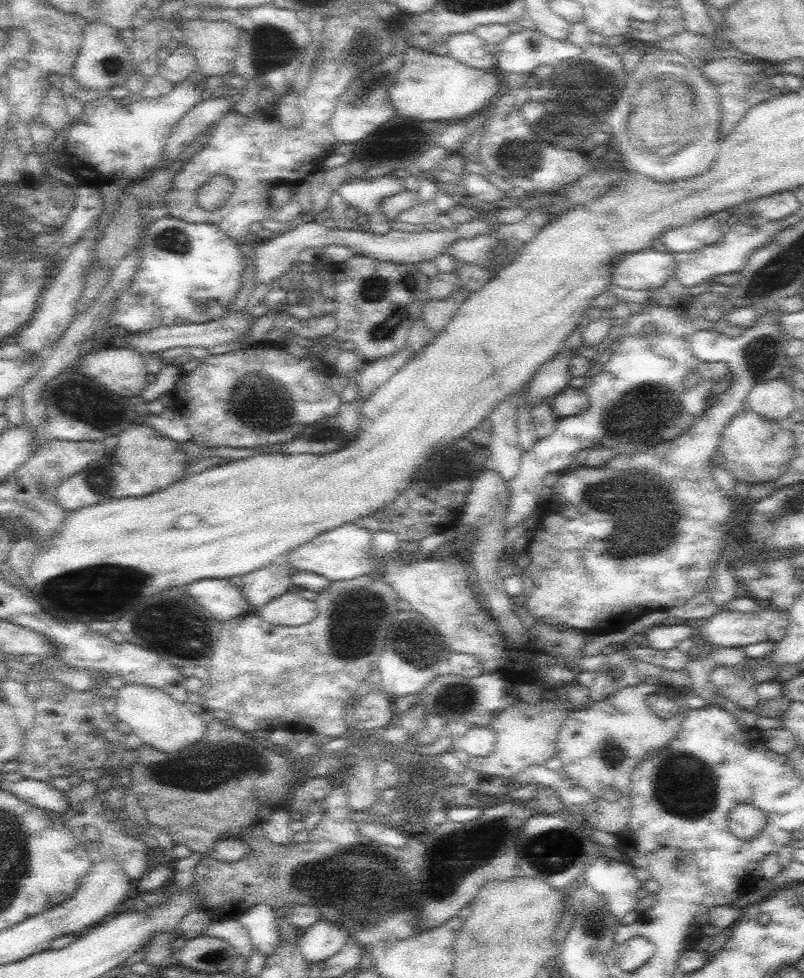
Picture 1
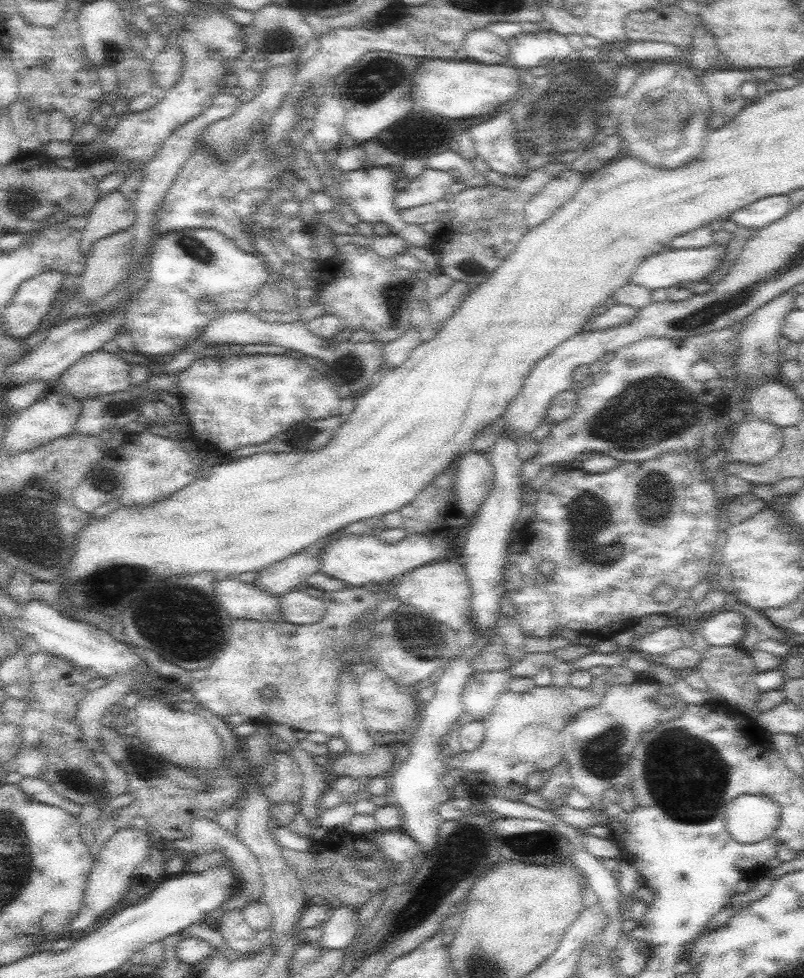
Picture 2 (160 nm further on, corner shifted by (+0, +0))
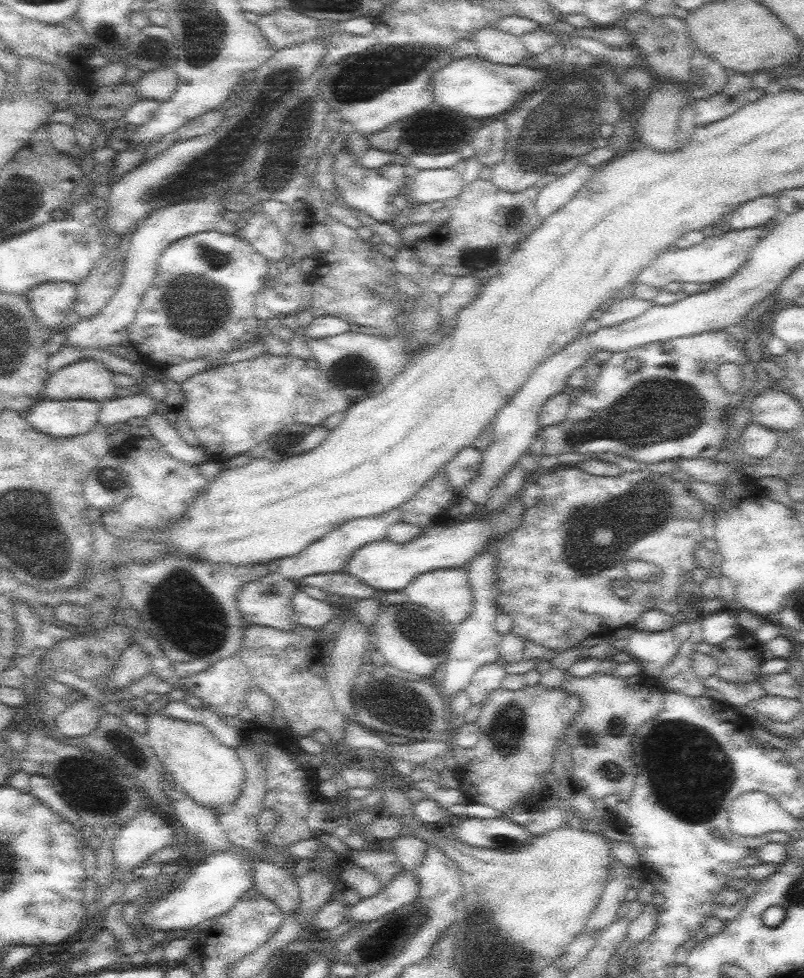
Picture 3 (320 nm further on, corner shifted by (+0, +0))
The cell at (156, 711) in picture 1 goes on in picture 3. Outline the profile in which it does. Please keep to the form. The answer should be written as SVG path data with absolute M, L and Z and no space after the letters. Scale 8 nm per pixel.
M162 710L146 714L146 735L153 752L164 765L173 780L198 805L218 810L227 804L235 804L244 787L245 770L238 752L228 748L201 722L189 722L163 714Z

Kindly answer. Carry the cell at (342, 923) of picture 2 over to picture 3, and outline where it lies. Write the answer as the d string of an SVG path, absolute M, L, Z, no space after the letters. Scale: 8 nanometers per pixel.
M401 871L391 883L384 892L360 899L356 905L349 906L351 918L348 921L369 923L419 899L419 878L416 872Z

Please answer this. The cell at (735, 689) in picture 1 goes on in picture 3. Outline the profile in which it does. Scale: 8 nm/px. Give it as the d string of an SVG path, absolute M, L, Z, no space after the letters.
M740 628L723 643L712 646L710 654L717 662L716 675L721 679L733 683L749 683L761 675L763 651L764 644L756 639L756 635Z

